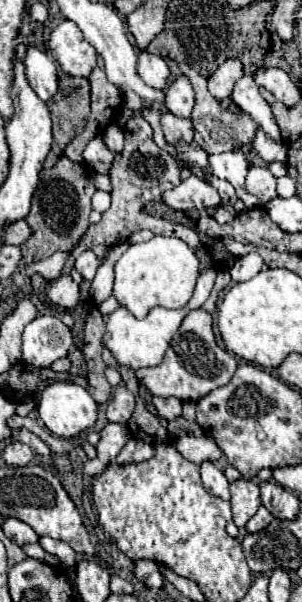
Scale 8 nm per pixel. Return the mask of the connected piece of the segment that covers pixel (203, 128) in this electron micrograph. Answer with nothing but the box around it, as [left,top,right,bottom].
[177,62,257,154]

